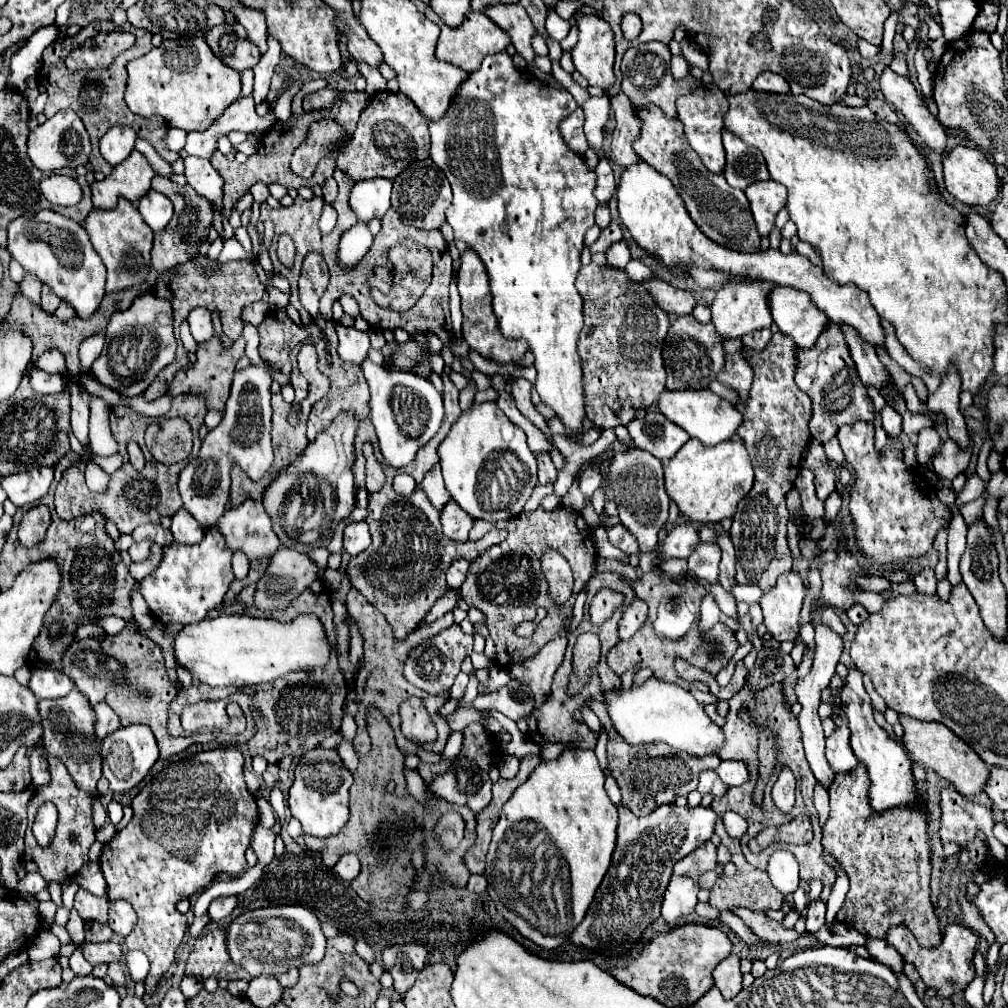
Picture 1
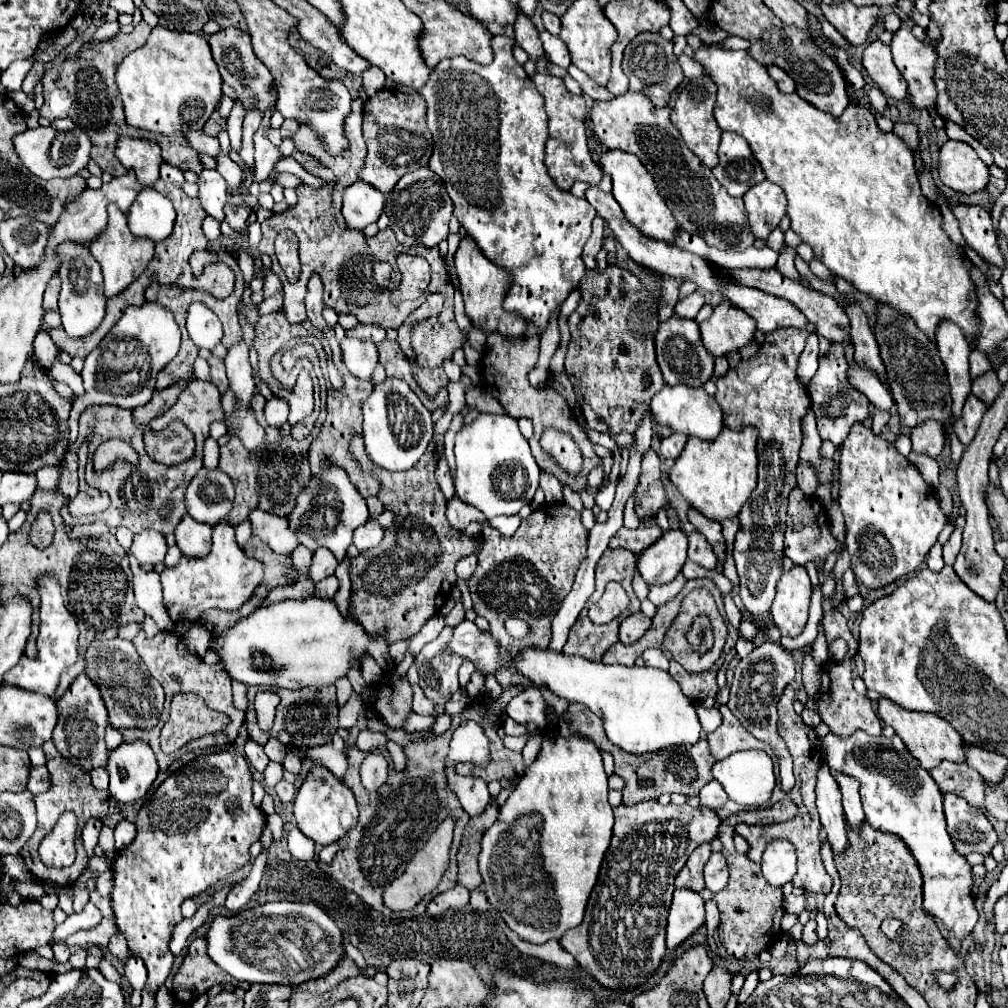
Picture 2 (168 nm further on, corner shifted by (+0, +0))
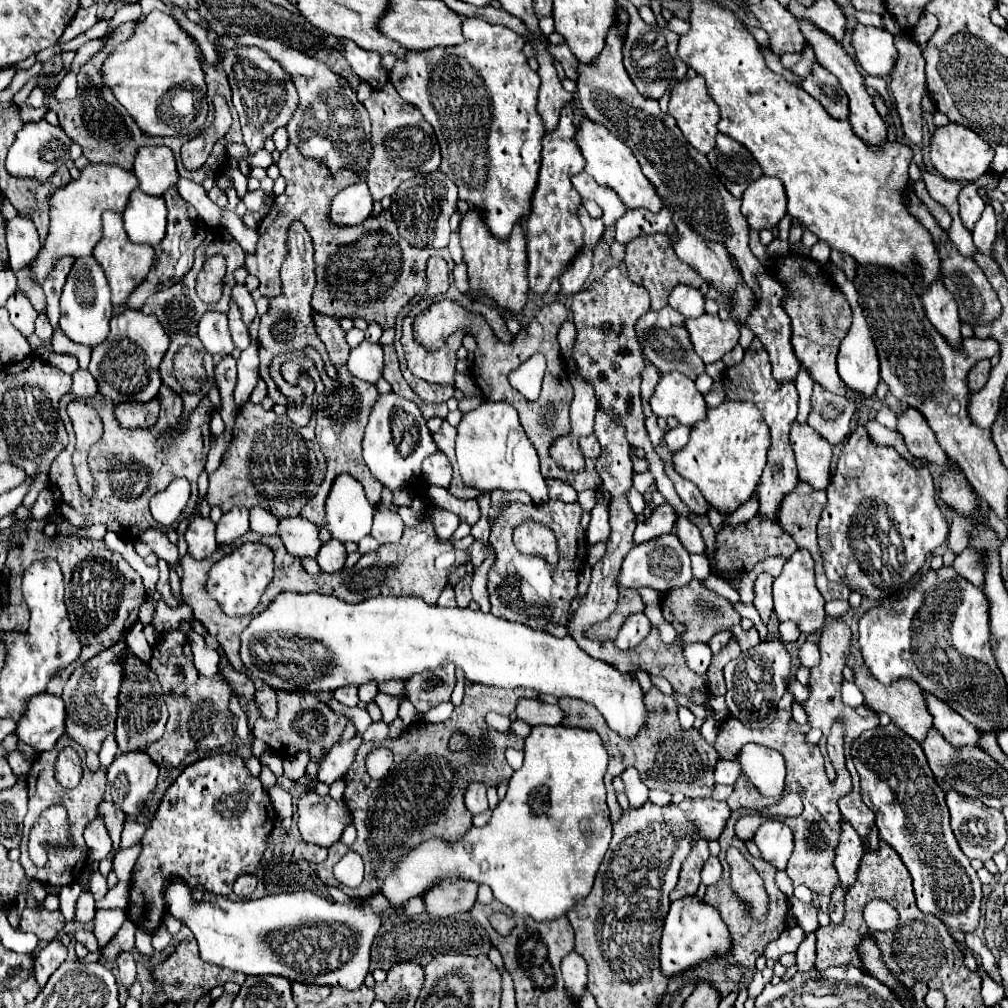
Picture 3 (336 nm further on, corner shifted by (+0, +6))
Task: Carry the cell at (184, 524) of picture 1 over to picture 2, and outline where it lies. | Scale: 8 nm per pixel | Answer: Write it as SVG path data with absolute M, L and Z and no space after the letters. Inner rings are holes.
M184 515L182 523L176 525L176 545L186 557L204 557L212 545L212 527L204 523L196 523L190 515Z

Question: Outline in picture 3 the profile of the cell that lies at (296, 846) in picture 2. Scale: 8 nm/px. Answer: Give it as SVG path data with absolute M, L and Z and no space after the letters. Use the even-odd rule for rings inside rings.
M300 841L294 849L294 855L298 859L308 859L312 863L322 863L326 859L326 853L328 853L328 849L316 847L316 845L310 845L310 843L304 843L304 841Z

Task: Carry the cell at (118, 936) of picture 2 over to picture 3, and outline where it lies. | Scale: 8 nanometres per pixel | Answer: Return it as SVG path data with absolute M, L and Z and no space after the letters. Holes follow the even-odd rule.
M124 951L118 957L118 981L124 989L130 989L136 981L136 963L130 951Z

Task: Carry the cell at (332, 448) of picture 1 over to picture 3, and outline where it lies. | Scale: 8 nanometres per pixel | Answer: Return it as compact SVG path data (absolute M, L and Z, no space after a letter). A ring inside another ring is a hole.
M348 473L336 477L326 499L326 521L334 539L358 543L370 533L374 507L366 501L362 485Z

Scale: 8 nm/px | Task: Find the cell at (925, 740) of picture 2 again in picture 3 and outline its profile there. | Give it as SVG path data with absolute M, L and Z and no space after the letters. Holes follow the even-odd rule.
M854 663L852 675L854 675L854 683L860 687L860 691L864 695L864 703L870 709L874 709L876 713L888 713L892 723L896 723L904 733L908 733L918 743L924 741L926 731L932 727L932 715L928 713L928 709L924 705L922 689L914 681L894 681L894 685L880 685L880 681L876 681L868 673L868 669L864 669L864 663Z

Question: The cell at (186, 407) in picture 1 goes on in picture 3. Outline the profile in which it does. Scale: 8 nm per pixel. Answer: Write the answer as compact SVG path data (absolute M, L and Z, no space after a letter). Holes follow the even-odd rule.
M166 385L160 389L158 393L160 399L160 415L158 421L152 429L148 429L150 433L146 433L146 429L124 429L120 427L120 423L114 417L114 403L108 401L108 397L104 395L96 395L94 399L90 399L90 405L98 411L102 423L104 423L104 439L100 443L96 443L90 450L90 469L92 469L92 477L94 477L94 495L90 499L86 499L80 493L80 487L76 485L76 475L74 475L74 467L70 463L70 459L66 459L70 455L70 447L66 447L60 457L52 463L50 467L50 489L56 501L58 511L76 527L90 527L94 523L106 525L108 531L118 533L120 537L126 537L130 541L136 541L136 537L140 533L144 533L150 527L156 527L160 531L168 531L166 527L162 527L158 521L154 521L152 513L150 513L150 499L152 495L164 491L172 479L176 477L186 477L192 483L192 495L190 501L184 509L184 515L190 515L194 505L196 505L196 497L198 497L198 475L204 469L206 463L206 455L210 449L206 449L206 443L212 439L212 433L208 429L210 417L212 417L212 403L208 397L204 397L200 401L200 405L194 409L190 421L188 421L188 429L190 435L184 435L180 439L178 445L174 445L174 449L164 449L160 451L154 445L156 433L162 429L166 429L168 425L176 423L180 419L180 411L182 411L182 399L178 393L174 393L172 389L168 389ZM138 485L148 485L146 491L138 497Z

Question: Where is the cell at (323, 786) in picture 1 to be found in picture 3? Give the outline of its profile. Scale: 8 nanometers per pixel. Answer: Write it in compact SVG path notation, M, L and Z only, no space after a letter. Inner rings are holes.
M308 791L298 801L298 829L306 843L330 847L340 841L346 825L352 821L348 807L332 797L320 797Z

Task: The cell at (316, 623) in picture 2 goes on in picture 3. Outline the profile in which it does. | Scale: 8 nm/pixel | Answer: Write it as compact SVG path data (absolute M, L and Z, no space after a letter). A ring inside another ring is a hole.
M280 593L274 603L256 615L250 625L242 633L242 647L240 657L244 665L248 667L252 677L264 679L272 689L280 691L308 691L308 687L298 689L298 683L294 679L302 679L302 663L312 659L310 645L304 645L304 641L292 641L292 637L276 637L276 633L290 633L300 635L310 641L320 641L326 651L326 669L322 671L322 685L326 691L334 691L344 685L364 685L368 681L384 683L384 681L406 681L416 673L422 673L424 669L436 669L440 665L454 663L456 667L464 669L464 675L472 683L492 685L492 687L504 687L504 689L534 689L538 693L552 693L556 697L576 697L590 705L596 705L596 709L604 715L610 729L614 729L620 737L636 737L646 721L644 711L644 693L640 691L640 683L632 673L620 673L612 665L592 659L586 651L582 651L576 641L566 635L562 639L546 633L528 629L528 625L512 623L500 617L494 617L492 613L472 611L472 609L444 609L438 605L428 605L420 597L404 595L404 597L368 597L360 603L346 603L336 597L320 595L320 593Z

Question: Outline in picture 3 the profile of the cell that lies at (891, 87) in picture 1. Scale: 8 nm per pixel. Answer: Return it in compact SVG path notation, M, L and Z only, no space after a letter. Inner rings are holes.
M858 23L852 31L852 47L856 51L856 61L868 75L890 75L898 53L894 47L894 37L888 31Z

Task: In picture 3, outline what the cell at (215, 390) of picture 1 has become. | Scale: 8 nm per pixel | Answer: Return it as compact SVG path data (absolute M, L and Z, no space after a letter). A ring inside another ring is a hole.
M158 398L146 403L135 401L114 403L116 421L120 421L120 425L124 425L126 429L152 427L157 421L159 411L160 401Z

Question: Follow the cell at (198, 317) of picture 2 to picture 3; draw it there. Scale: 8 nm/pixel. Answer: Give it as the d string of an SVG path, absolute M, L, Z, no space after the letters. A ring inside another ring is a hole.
M208 311L200 319L198 325L198 337L204 343L204 349L208 353L220 353L220 355L232 355L234 345L228 329L228 317L218 311Z

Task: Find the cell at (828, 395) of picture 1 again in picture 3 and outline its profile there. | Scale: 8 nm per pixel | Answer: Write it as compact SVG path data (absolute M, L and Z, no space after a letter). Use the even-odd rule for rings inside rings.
M814 385L808 425L834 447L846 439L854 411L856 405L846 397L832 395L820 385Z

